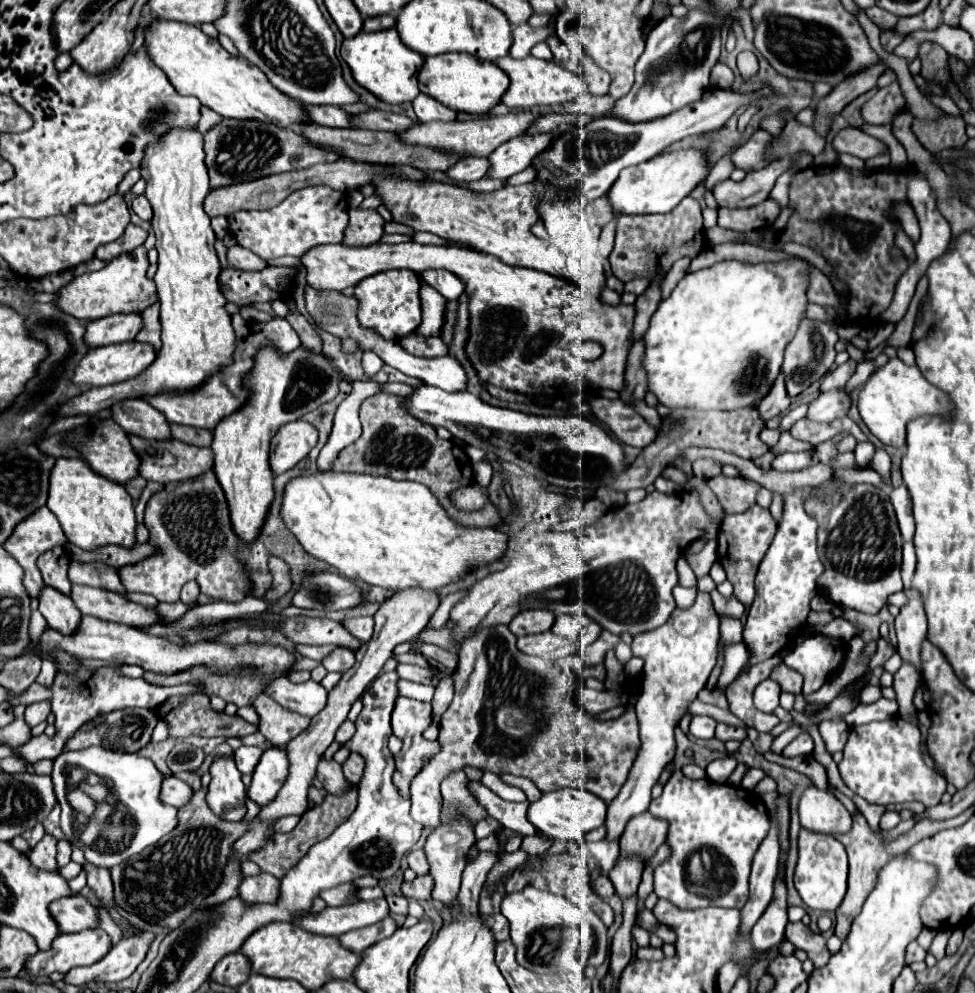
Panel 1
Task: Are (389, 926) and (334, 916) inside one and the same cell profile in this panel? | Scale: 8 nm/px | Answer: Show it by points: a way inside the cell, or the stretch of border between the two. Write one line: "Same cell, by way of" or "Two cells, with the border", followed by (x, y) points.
Two cells, with the border (338, 937), (348, 933), (348, 931), (361, 929), (362, 927), (378, 923), (378, 921), (383, 921), (386, 917), (390, 916)

